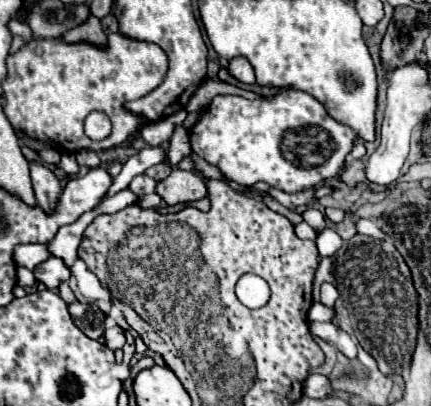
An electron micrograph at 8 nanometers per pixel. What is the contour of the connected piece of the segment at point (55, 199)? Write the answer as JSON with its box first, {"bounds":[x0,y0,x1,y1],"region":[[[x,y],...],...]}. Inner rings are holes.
{"bounds":[31,162,63,212],"region":[[[41,162],[31,164],[31,180],[37,204],[43,208],[43,212],[51,212],[55,204],[59,204],[59,196],[63,192],[57,176]]]}

